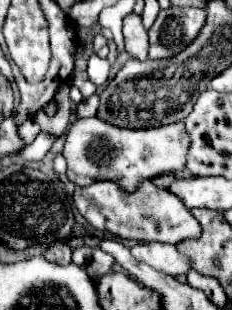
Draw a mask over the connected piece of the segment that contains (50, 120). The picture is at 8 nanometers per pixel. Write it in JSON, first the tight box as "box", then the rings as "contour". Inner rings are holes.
{"box":[34,84,70,138],"contour":[[[66,84],[58,90],[58,94],[56,94],[54,100],[60,102],[60,110],[54,116],[46,116],[44,110],[40,110],[34,114],[34,120],[40,124],[40,128],[42,128],[44,134],[58,138],[70,126],[70,120],[68,120],[68,116],[70,116],[70,98],[68,98],[68,92],[70,92],[70,88]]]}

